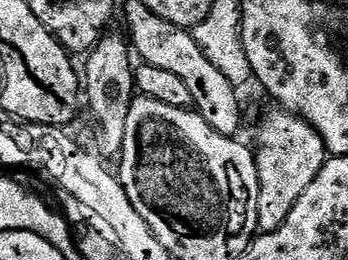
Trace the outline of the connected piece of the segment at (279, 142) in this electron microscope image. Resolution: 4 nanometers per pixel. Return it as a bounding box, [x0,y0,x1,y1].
[258,108,328,234]

